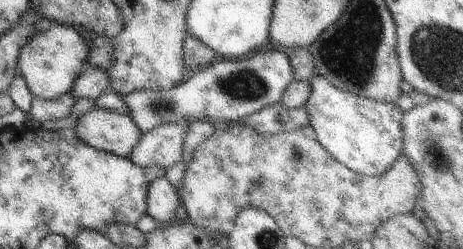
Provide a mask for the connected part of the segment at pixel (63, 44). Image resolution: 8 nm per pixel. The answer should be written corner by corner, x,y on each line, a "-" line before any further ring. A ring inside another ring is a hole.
58,24
30,38
21,48
16,72
20,73
34,98
56,101
72,91
72,85
87,68
90,45
79,28

